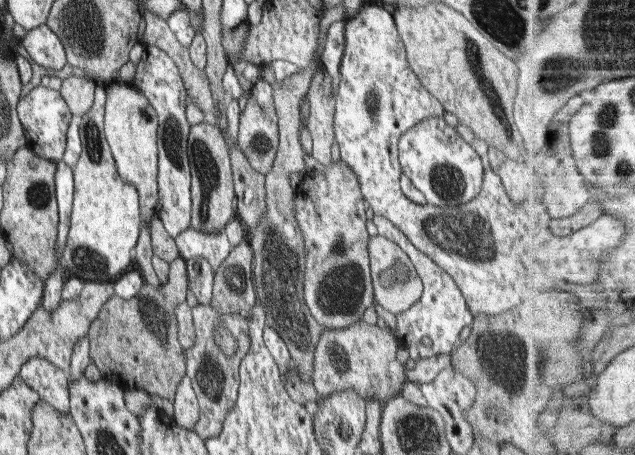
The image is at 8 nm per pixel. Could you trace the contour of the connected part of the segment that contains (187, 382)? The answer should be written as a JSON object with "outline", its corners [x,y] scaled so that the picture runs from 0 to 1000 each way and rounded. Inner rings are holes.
{"outline":[[[296,824],[283,837],[271,890],[274,892],[271,919],[277,932],[304,945],[312,927],[315,899],[301,831]]]}

